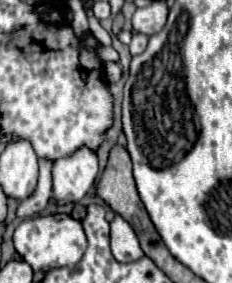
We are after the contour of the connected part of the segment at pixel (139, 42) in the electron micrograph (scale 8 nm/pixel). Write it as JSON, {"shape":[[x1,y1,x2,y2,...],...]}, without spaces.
{"shape":[[132,34,132,42,130,42,130,54,142,54,144,48,148,44,148,36,144,34]]}

